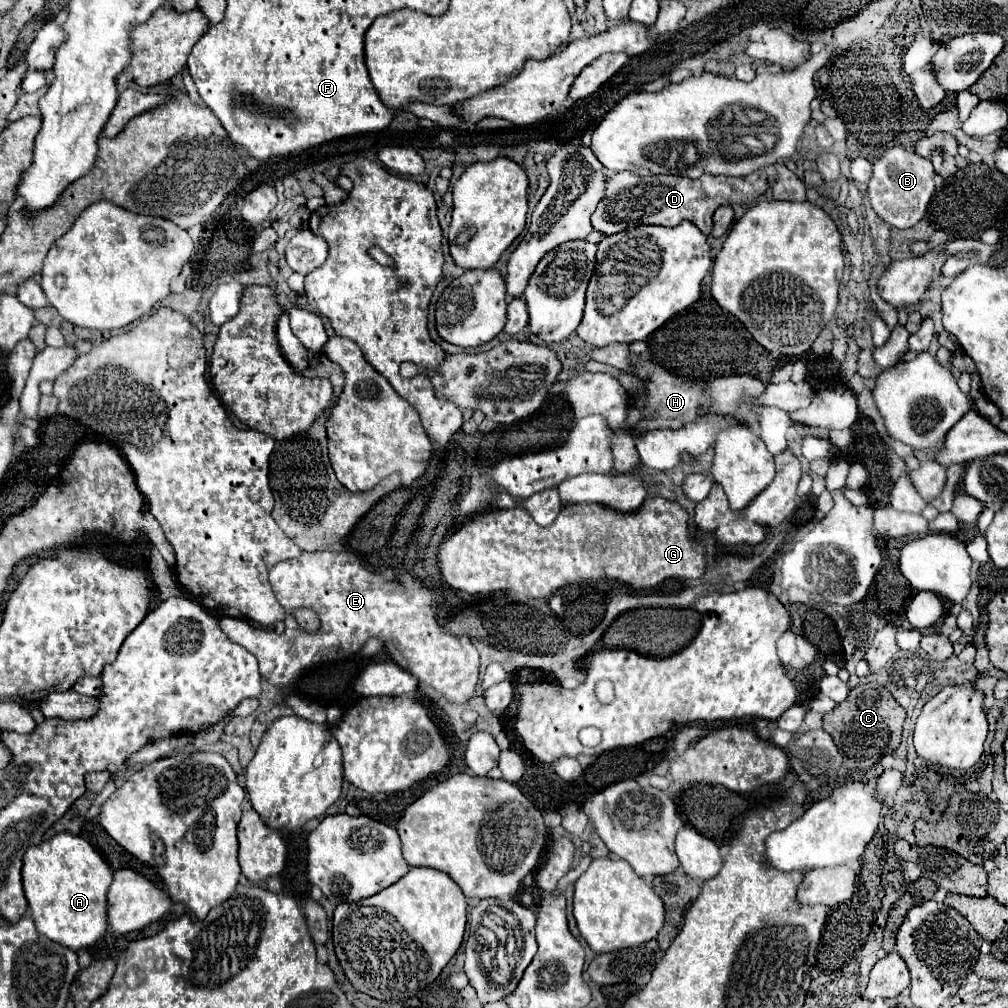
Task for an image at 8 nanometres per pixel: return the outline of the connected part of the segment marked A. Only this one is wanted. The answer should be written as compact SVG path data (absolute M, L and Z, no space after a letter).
M59 832L51 840L45 840L39 846L31 846L23 856L23 888L37 932L75 952L93 946L105 936L109 928L107 890L111 886L111 880L113 872L109 864L95 852L95 848L87 840L67 832Z

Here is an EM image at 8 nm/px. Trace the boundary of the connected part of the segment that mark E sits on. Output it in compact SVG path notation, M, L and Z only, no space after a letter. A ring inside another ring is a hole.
M325 550L325 552L303 552L299 558L291 558L275 564L269 570L269 584L273 588L277 602L287 612L283 620L285 622L283 634L277 634L275 630L269 630L269 628L255 628L247 620L237 620L237 618L221 618L221 630L227 634L229 640L241 644L257 658L259 672L271 686L285 690L293 686L305 674L305 670L323 662L335 662L335 660L345 660L349 656L355 656L369 638L379 638L385 644L389 656L403 670L411 672L419 682L435 688L449 702L467 706L469 700L475 696L475 688L479 680L477 648L473 646L469 636L453 636L443 626L439 626L433 614L433 590L411 572L405 572L401 580L397 578L387 580L381 572L369 570L363 564L363 560L353 552ZM299 608L309 608L319 616L319 622L321 622L319 630L311 634L299 626L297 618L293 616L293 612Z

